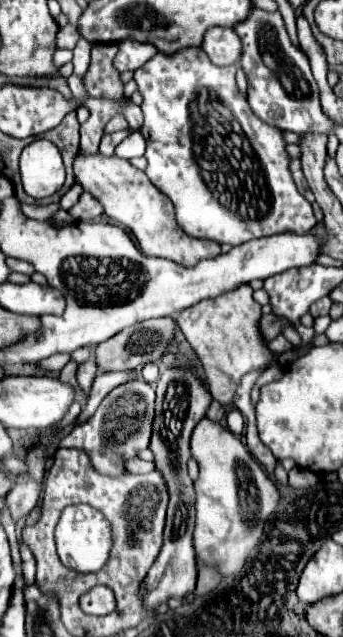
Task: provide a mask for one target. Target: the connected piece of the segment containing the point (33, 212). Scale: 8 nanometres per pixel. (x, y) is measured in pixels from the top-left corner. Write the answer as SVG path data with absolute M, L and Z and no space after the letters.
M51 203L51 205L21 205L23 213L27 213L27 217L31 219L51 219L57 211L61 211L59 203Z

